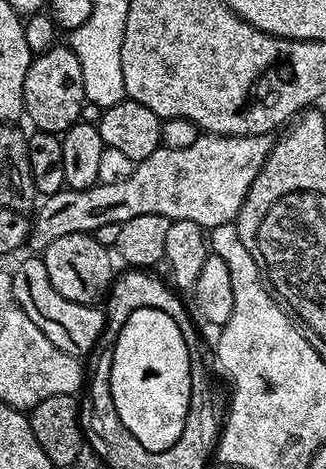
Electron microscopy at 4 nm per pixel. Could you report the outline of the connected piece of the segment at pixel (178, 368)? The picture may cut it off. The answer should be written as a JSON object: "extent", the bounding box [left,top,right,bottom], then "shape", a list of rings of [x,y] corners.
{"extent":[109,309,191,453],"shape":[[[138,309],[133,311],[133,315],[129,315],[129,319],[125,319],[125,327],[114,338],[114,346],[109,354],[111,356],[113,407],[117,407],[117,415],[121,419],[123,426],[129,431],[129,435],[133,435],[133,439],[137,439],[137,443],[141,443],[141,447],[145,447],[150,453],[160,453],[169,447],[173,447],[173,443],[177,443],[177,439],[181,439],[183,434],[185,419],[189,411],[189,399],[191,398],[191,360],[189,359],[189,351],[185,347],[185,339],[181,335],[177,323],[164,309]]]}

